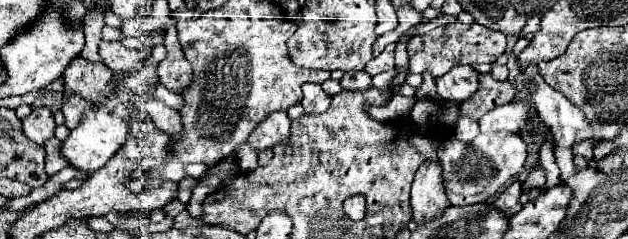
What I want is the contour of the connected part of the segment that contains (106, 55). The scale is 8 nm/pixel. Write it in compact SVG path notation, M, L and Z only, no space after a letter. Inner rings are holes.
M100 42L100 56L104 64L114 72L132 72L134 66L148 56L146 50L128 50L122 46L122 42Z

